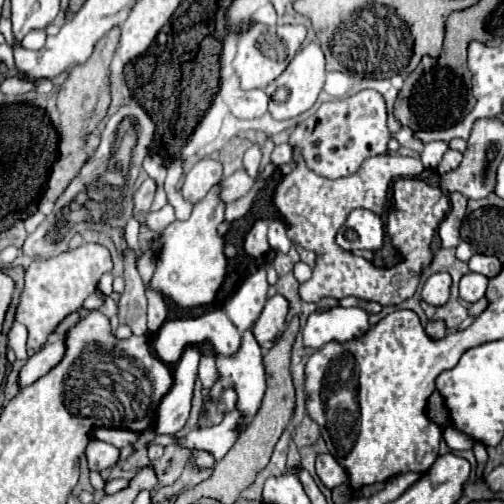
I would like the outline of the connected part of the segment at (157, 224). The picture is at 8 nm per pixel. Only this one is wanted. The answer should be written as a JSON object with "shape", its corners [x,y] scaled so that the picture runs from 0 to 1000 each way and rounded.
{"shape":[[[329,405],[321,417],[313,421],[298,421],[294,433],[290,433],[290,444],[310,456],[310,460],[321,460],[333,444],[341,444],[349,433],[345,433],[345,413],[337,405]]]}

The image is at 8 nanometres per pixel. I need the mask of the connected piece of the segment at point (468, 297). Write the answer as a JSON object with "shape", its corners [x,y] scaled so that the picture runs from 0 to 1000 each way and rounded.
{"shape":[[[933,540],[933,544],[917,548],[917,556],[913,556],[913,591],[925,599],[944,599],[960,587],[964,567],[968,567],[964,548],[948,548],[948,544]]]}

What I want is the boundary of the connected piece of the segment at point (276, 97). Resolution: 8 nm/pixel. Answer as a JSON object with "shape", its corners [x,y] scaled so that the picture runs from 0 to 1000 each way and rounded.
{"shape":[[[615,83],[583,111],[583,119],[571,127],[571,135],[536,171],[528,171],[528,187],[536,194],[532,222],[548,238],[587,234],[587,230],[603,226],[607,218],[615,218],[623,210],[623,202],[627,202],[627,194],[643,171],[643,159],[647,159],[643,103],[639,103],[631,83]]]}

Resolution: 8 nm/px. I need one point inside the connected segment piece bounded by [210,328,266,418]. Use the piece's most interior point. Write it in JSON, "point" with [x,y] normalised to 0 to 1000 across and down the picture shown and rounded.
{"point":[484,734]}

